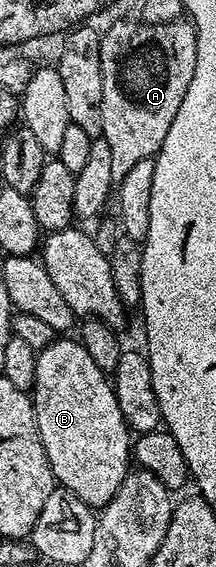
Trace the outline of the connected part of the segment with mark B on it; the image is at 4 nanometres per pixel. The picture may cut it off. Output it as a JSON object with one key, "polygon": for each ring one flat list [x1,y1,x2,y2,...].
{"polygon":[[56,338,44,351,38,352,33,402,37,429,56,484,77,493,77,497,92,509,102,509,106,503,111,503,113,493,121,489,121,481,125,481,133,463,133,435,125,417,121,417,121,405,117,405,112,380,97,369,93,357,89,357,78,338]]}

